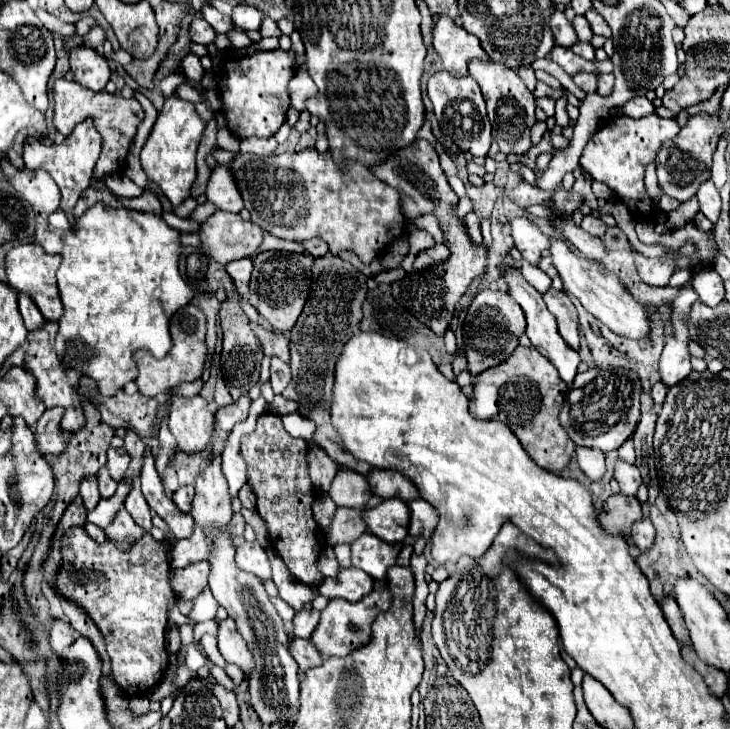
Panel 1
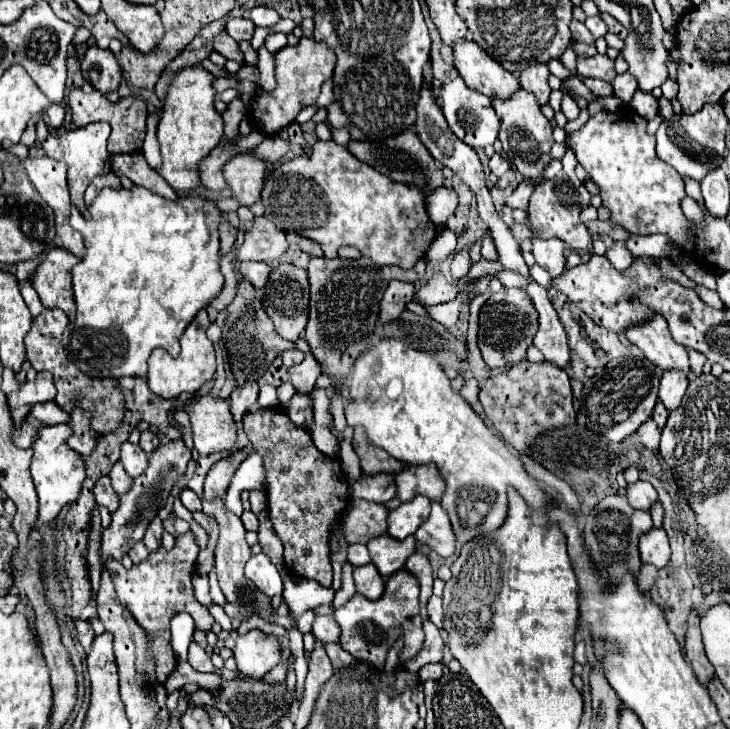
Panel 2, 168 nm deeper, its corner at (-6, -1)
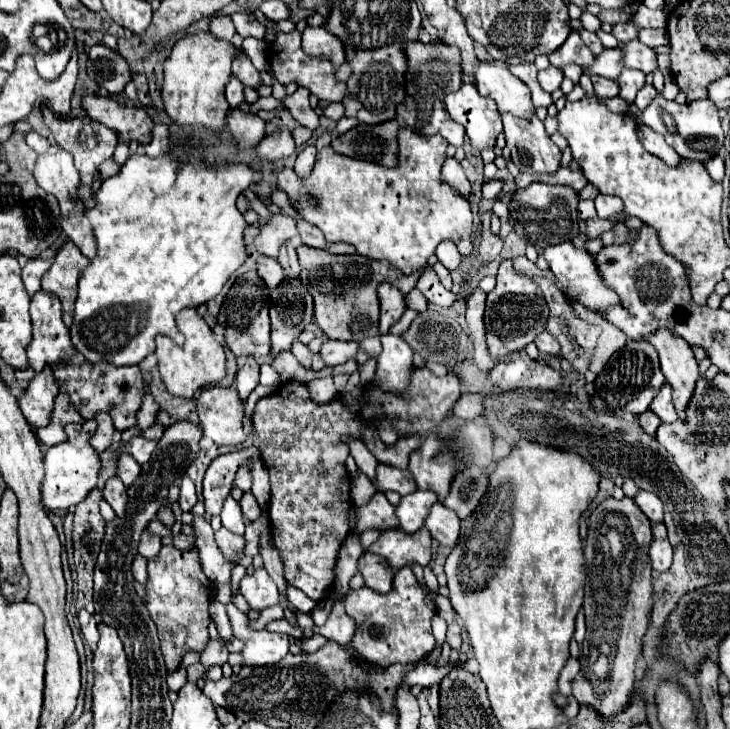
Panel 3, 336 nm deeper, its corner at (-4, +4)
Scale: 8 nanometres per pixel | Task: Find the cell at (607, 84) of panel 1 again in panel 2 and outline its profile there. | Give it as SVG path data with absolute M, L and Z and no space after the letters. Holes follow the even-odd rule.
M628 72L626 74L620 74L614 78L612 82L614 86L614 96L618 96L624 104L628 104L634 96L634 92L638 90L638 84L636 84L636 78L632 78Z

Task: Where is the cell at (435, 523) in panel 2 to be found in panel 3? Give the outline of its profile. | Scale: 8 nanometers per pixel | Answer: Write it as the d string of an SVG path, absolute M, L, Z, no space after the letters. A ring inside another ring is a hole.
M436 503L426 519L426 527L430 529L432 537L440 543L440 545L446 545L446 547L454 547L456 541L458 541L458 535L460 535L460 519L458 515L444 507L442 503Z

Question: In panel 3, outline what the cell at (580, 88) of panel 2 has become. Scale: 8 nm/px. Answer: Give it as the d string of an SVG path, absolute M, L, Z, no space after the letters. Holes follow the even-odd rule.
M619 96L610 99L604 99L599 97L599 99L608 107L610 111L614 113L626 113L629 109L629 104Z

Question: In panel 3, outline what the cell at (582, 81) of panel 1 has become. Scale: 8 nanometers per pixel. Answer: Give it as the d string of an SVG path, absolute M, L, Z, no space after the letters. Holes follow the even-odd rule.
M592 75L592 83L594 83L594 91L596 91L598 97L610 99L610 97L618 95L618 83L612 81L612 79L604 79L604 77L598 77L598 75Z

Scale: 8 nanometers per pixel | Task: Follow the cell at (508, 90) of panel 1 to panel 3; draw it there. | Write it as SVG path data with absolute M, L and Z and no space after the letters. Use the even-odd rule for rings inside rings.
M502 115L504 135L512 153L512 163L520 173L556 173L562 151L552 143L544 123L534 115L530 121Z

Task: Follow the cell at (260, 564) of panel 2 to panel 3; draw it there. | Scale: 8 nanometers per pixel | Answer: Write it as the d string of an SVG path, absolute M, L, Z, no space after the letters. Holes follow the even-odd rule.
M256 569L254 575L246 575L240 583L240 593L248 601L250 609L258 613L278 603L278 587L266 569Z

